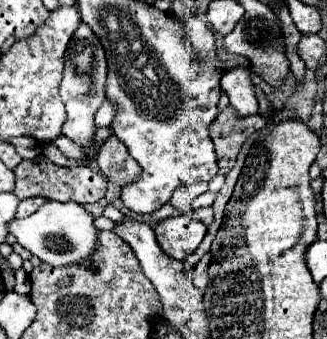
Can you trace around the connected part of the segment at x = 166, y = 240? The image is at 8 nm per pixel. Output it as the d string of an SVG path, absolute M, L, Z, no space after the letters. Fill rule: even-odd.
M172 215L160 221L154 229L158 245L168 253L172 259L184 261L204 239L206 225L188 215Z

